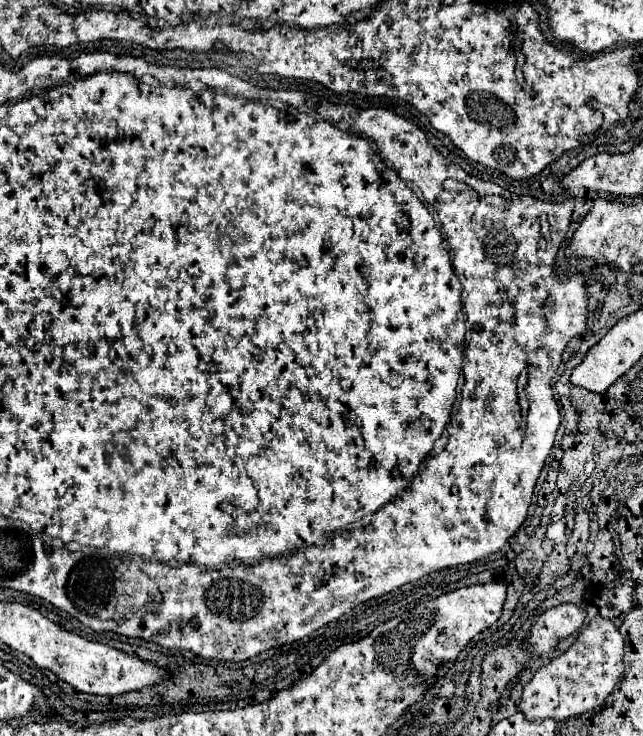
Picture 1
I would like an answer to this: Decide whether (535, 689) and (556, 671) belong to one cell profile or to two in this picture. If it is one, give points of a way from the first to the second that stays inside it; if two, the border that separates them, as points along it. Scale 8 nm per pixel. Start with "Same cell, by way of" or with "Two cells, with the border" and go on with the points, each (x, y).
Same cell, by way of (546, 676)

